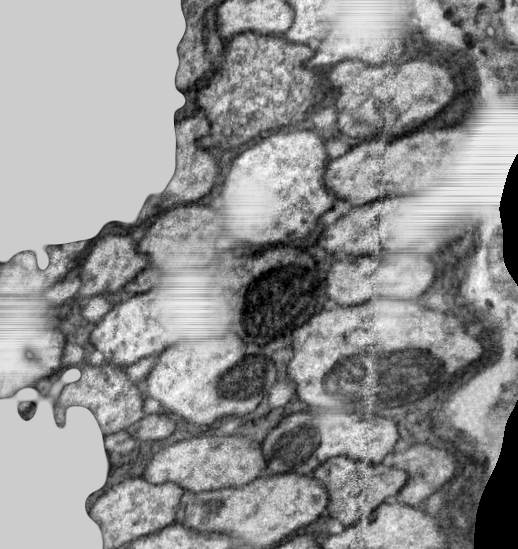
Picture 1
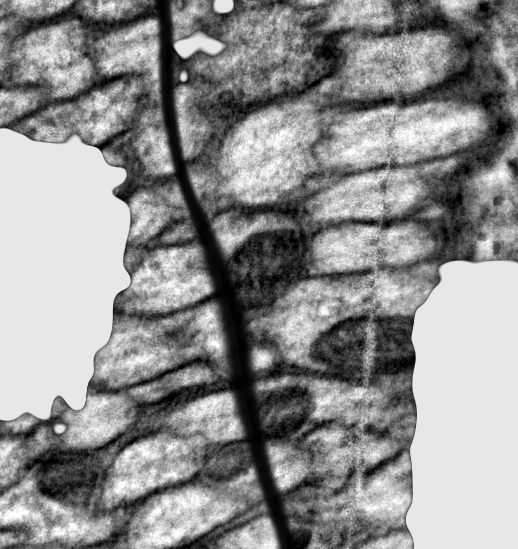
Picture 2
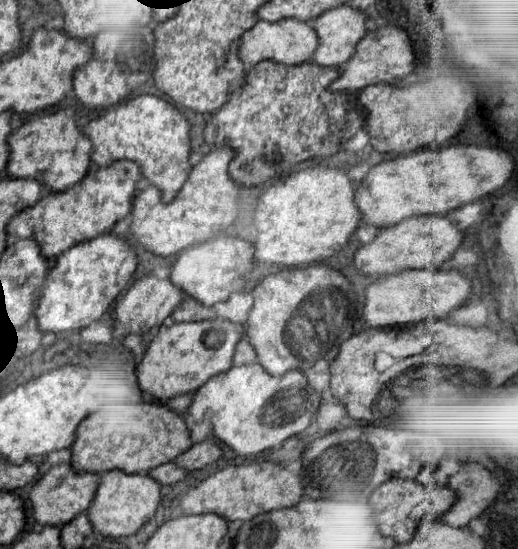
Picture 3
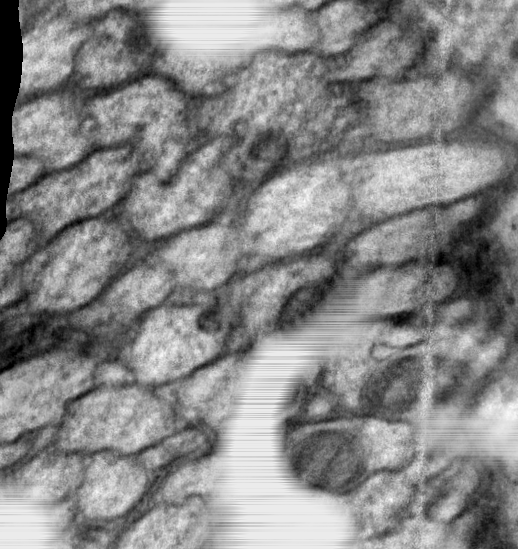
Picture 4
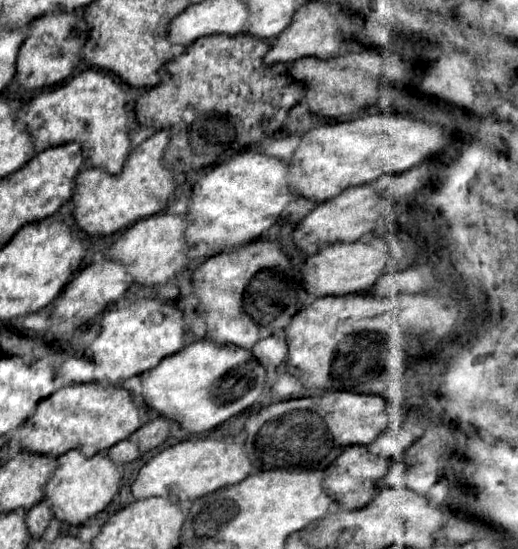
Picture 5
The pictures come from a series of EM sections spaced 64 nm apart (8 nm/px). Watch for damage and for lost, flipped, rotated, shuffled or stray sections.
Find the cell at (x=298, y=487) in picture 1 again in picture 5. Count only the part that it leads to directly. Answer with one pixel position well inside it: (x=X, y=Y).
(x=255, y=517)

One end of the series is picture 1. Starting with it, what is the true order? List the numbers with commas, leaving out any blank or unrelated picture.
1, 2, 3, 4, 5

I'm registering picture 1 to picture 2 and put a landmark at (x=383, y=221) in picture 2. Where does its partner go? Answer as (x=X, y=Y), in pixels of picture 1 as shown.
(x=379, y=255)

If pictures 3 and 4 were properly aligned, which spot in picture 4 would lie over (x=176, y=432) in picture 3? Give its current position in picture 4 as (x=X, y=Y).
(x=171, y=413)

